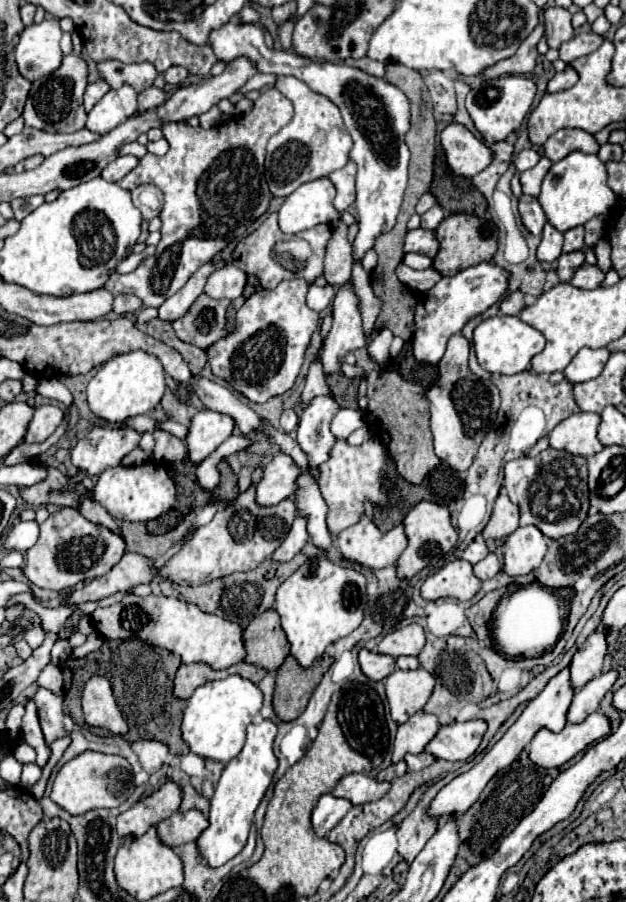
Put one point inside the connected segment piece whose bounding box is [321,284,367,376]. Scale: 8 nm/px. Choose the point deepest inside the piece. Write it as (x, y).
(346, 335)

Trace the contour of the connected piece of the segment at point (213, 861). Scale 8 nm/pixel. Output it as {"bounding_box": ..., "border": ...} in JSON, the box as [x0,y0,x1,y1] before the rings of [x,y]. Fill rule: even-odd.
{"bounding_box":[197,720,277,866],"border":[[[255,720],[247,726],[247,742],[239,756],[235,756],[223,770],[215,794],[211,798],[211,812],[209,812],[209,828],[199,836],[197,846],[201,856],[207,858],[209,866],[221,866],[231,860],[247,842],[249,834],[249,816],[259,806],[265,790],[269,788],[273,774],[277,770],[277,756],[273,752],[277,726],[271,720]]]}

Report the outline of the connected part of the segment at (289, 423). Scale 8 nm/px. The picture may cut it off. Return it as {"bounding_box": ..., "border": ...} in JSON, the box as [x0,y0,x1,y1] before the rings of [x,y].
{"bounding_box":[281,408,299,432],"border":[[[289,408],[289,410],[283,410],[283,414],[281,414],[281,428],[283,428],[283,432],[293,432],[295,428],[298,426],[299,418],[293,410],[293,408]]]}

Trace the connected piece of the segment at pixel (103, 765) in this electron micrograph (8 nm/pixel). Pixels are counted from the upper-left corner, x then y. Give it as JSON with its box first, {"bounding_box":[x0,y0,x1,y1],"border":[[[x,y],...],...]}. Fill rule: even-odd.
{"bounding_box":[51,750,135,814],"border":[[[87,750],[59,768],[53,780],[51,800],[65,808],[69,814],[85,814],[93,808],[115,808],[123,804],[133,794],[133,788],[135,784],[131,764],[123,756]]]}

